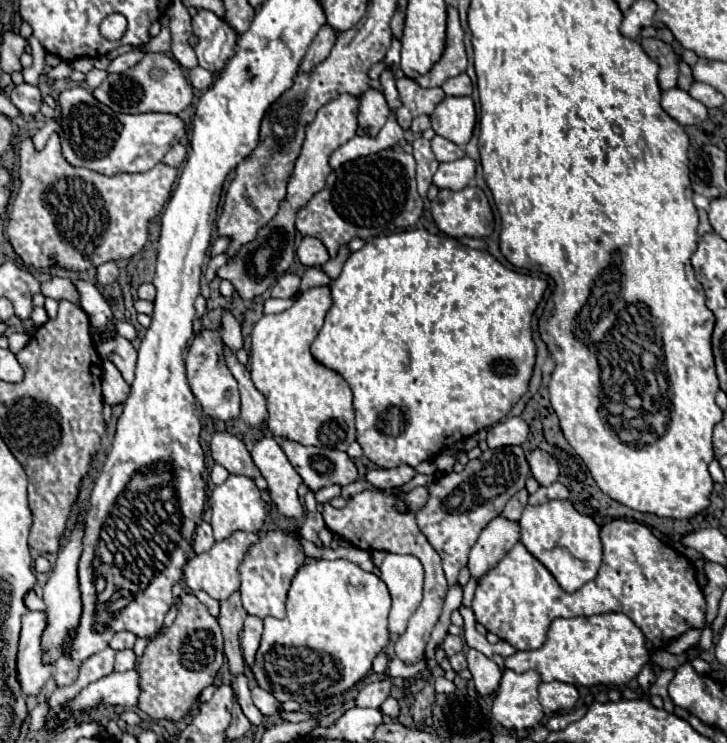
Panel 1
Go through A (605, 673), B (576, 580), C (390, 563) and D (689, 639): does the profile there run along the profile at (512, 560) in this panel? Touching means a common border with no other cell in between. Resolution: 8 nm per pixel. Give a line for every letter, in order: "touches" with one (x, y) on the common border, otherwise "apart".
A: touches (588, 616)
B: touches (553, 575)
C: apart
D: touches (682, 634)

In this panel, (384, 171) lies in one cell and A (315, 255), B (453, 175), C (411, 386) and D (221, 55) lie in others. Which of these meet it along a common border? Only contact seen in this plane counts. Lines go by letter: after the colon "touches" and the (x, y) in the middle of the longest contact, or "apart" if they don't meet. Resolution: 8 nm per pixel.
A: touches (321, 242)
B: apart
C: touches (390, 233)
D: apart

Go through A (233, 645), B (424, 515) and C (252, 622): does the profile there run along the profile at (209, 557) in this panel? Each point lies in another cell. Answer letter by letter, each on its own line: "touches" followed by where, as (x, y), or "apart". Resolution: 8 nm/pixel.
A: touches (229, 595)
B: apart
C: apart

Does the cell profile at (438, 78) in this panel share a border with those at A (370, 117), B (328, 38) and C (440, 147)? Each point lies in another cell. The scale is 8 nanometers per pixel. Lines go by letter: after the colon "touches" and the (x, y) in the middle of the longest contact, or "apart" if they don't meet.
A: apart
B: apart
C: apart

